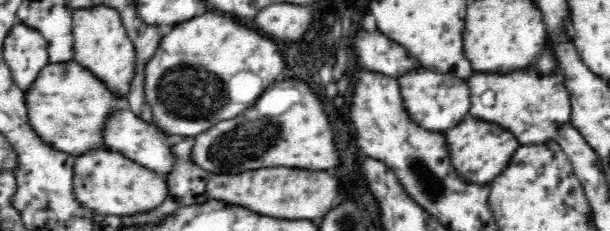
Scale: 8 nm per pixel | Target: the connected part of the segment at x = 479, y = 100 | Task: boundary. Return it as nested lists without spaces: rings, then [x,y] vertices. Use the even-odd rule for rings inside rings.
[[[550,36],[545,40],[533,63],[525,69],[511,69],[507,73],[476,72],[469,76],[468,82],[470,82],[468,88],[471,98],[469,115],[500,123],[502,127],[506,127],[518,137],[521,145],[543,143],[554,139],[560,126],[571,120],[572,99],[570,99],[570,91],[566,87],[564,69],[560,67],[560,61],[556,57],[556,43]]]

